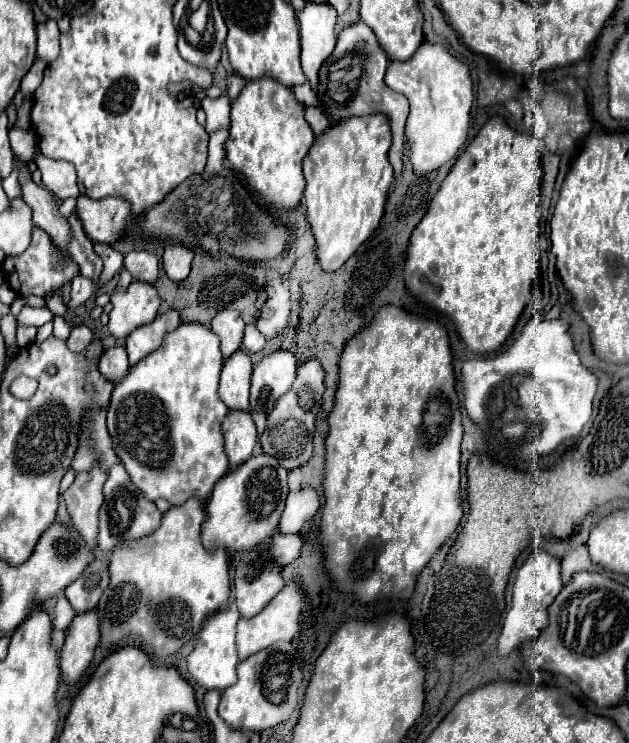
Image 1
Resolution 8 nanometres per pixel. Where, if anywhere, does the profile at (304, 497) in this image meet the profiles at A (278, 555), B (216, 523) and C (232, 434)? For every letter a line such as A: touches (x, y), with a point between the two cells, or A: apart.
A: touches (288, 533)
B: touches (281, 513)
C: apart

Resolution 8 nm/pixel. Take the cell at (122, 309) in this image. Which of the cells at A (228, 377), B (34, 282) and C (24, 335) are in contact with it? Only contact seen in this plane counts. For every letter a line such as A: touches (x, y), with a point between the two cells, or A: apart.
A: apart
B: apart
C: apart

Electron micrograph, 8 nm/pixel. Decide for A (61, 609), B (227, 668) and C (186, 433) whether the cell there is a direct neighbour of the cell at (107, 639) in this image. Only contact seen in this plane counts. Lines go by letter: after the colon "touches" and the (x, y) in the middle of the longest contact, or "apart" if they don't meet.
A: apart
B: touches (205, 621)
C: touches (189, 498)

